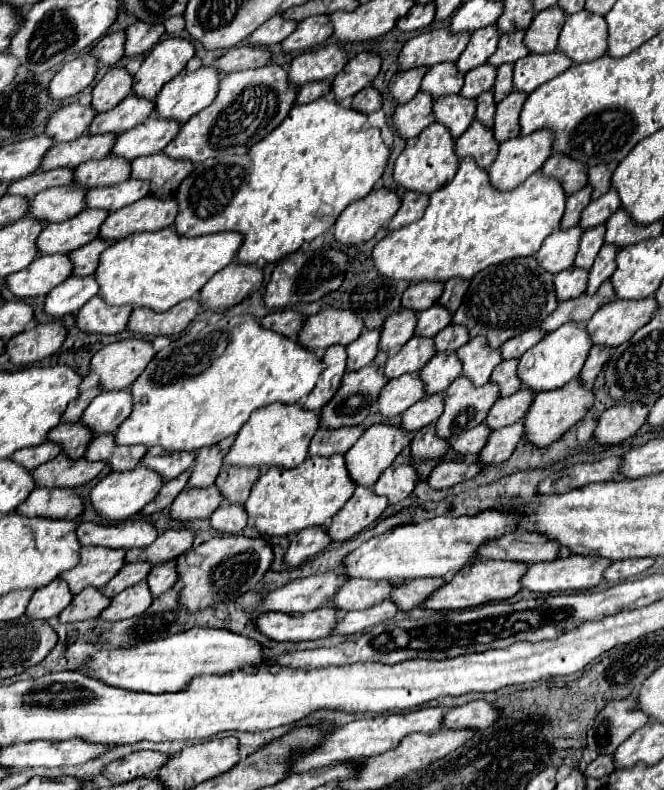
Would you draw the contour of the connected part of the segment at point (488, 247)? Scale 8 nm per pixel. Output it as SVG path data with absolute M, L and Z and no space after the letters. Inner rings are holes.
M472 157L462 159L456 177L446 183L442 189L430 195L430 205L422 219L400 227L398 231L388 233L372 251L374 265L378 273L392 279L406 279L406 281L446 281L450 277L472 279L482 269L502 263L514 257L528 257L536 255L542 241L560 225L560 219L566 209L566 193L562 185L554 179L544 175L542 171L532 173L522 185L512 191L498 191L492 187L488 173L478 167Z

